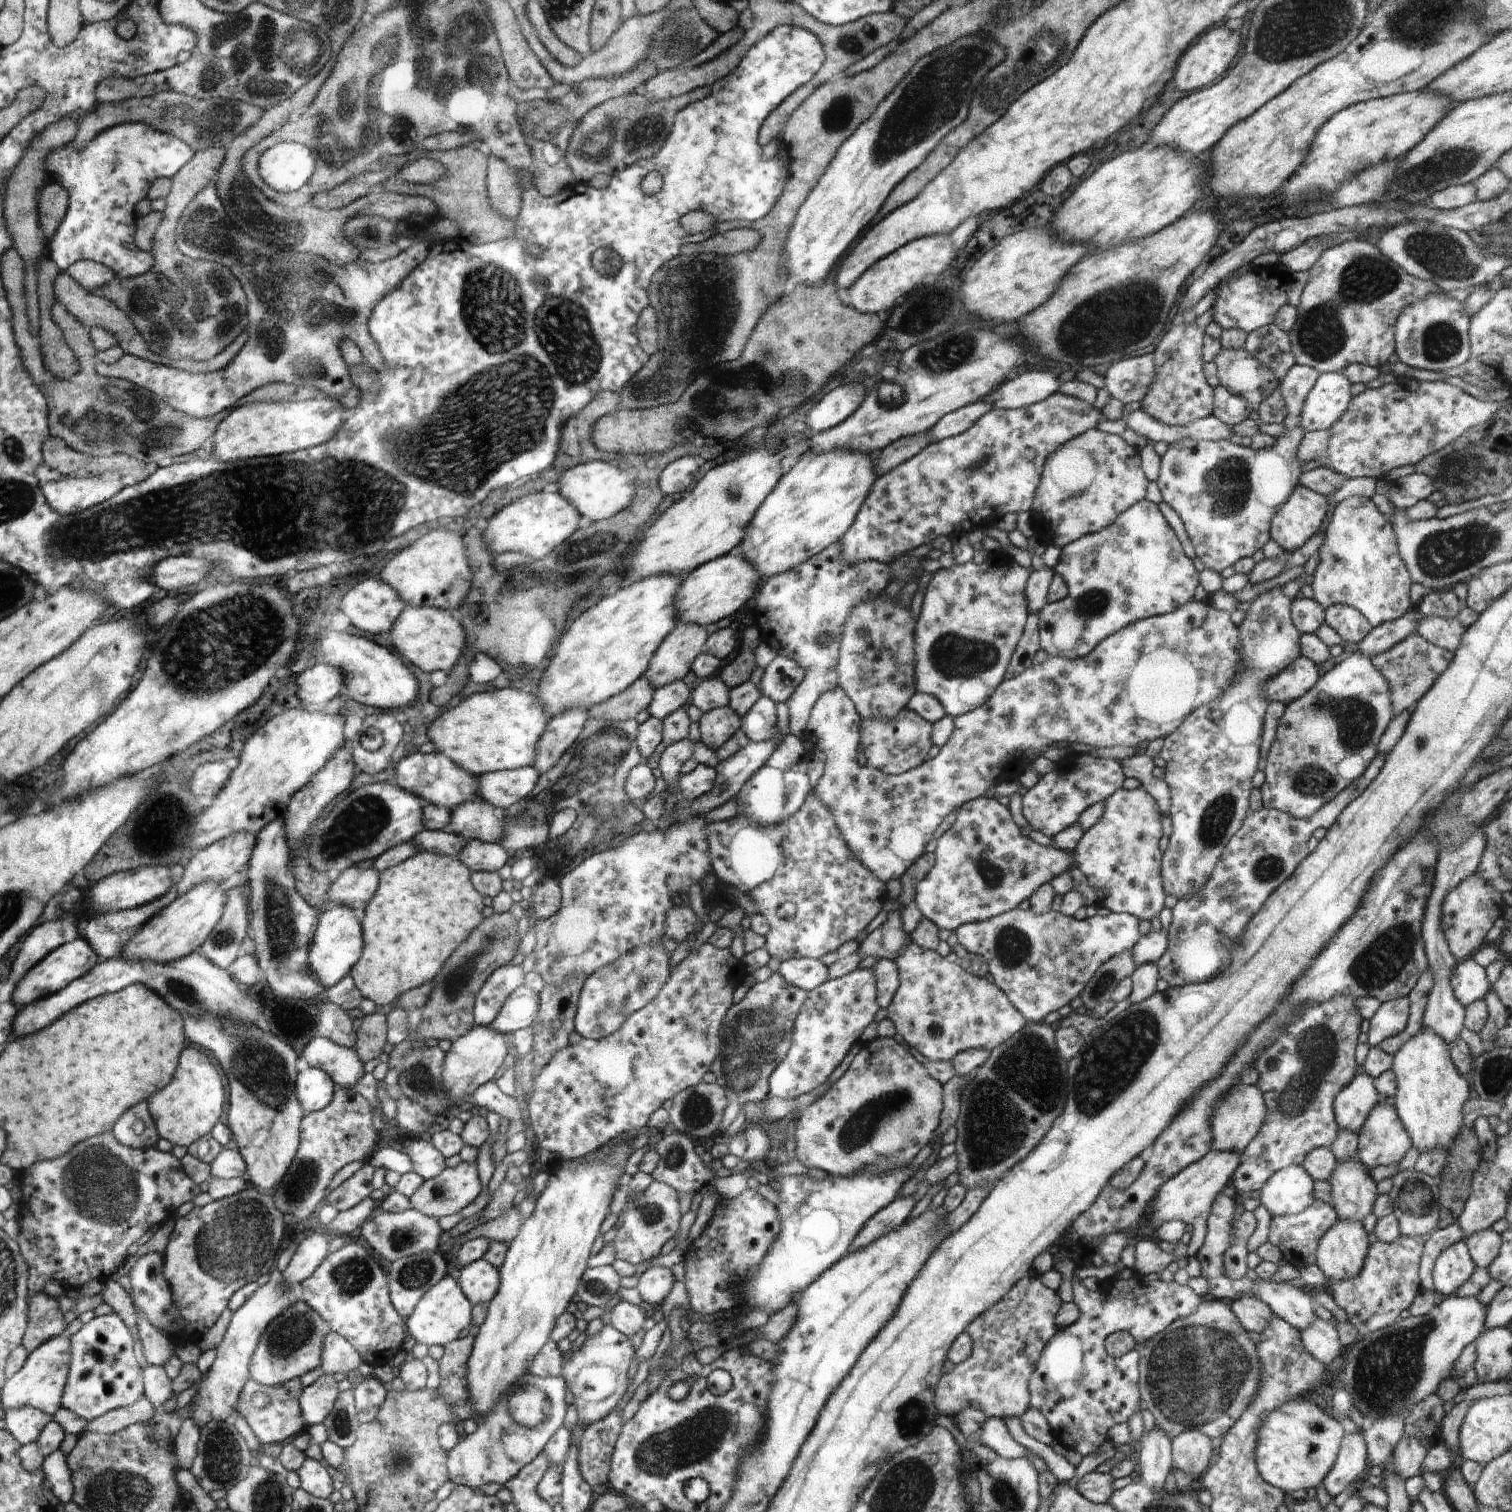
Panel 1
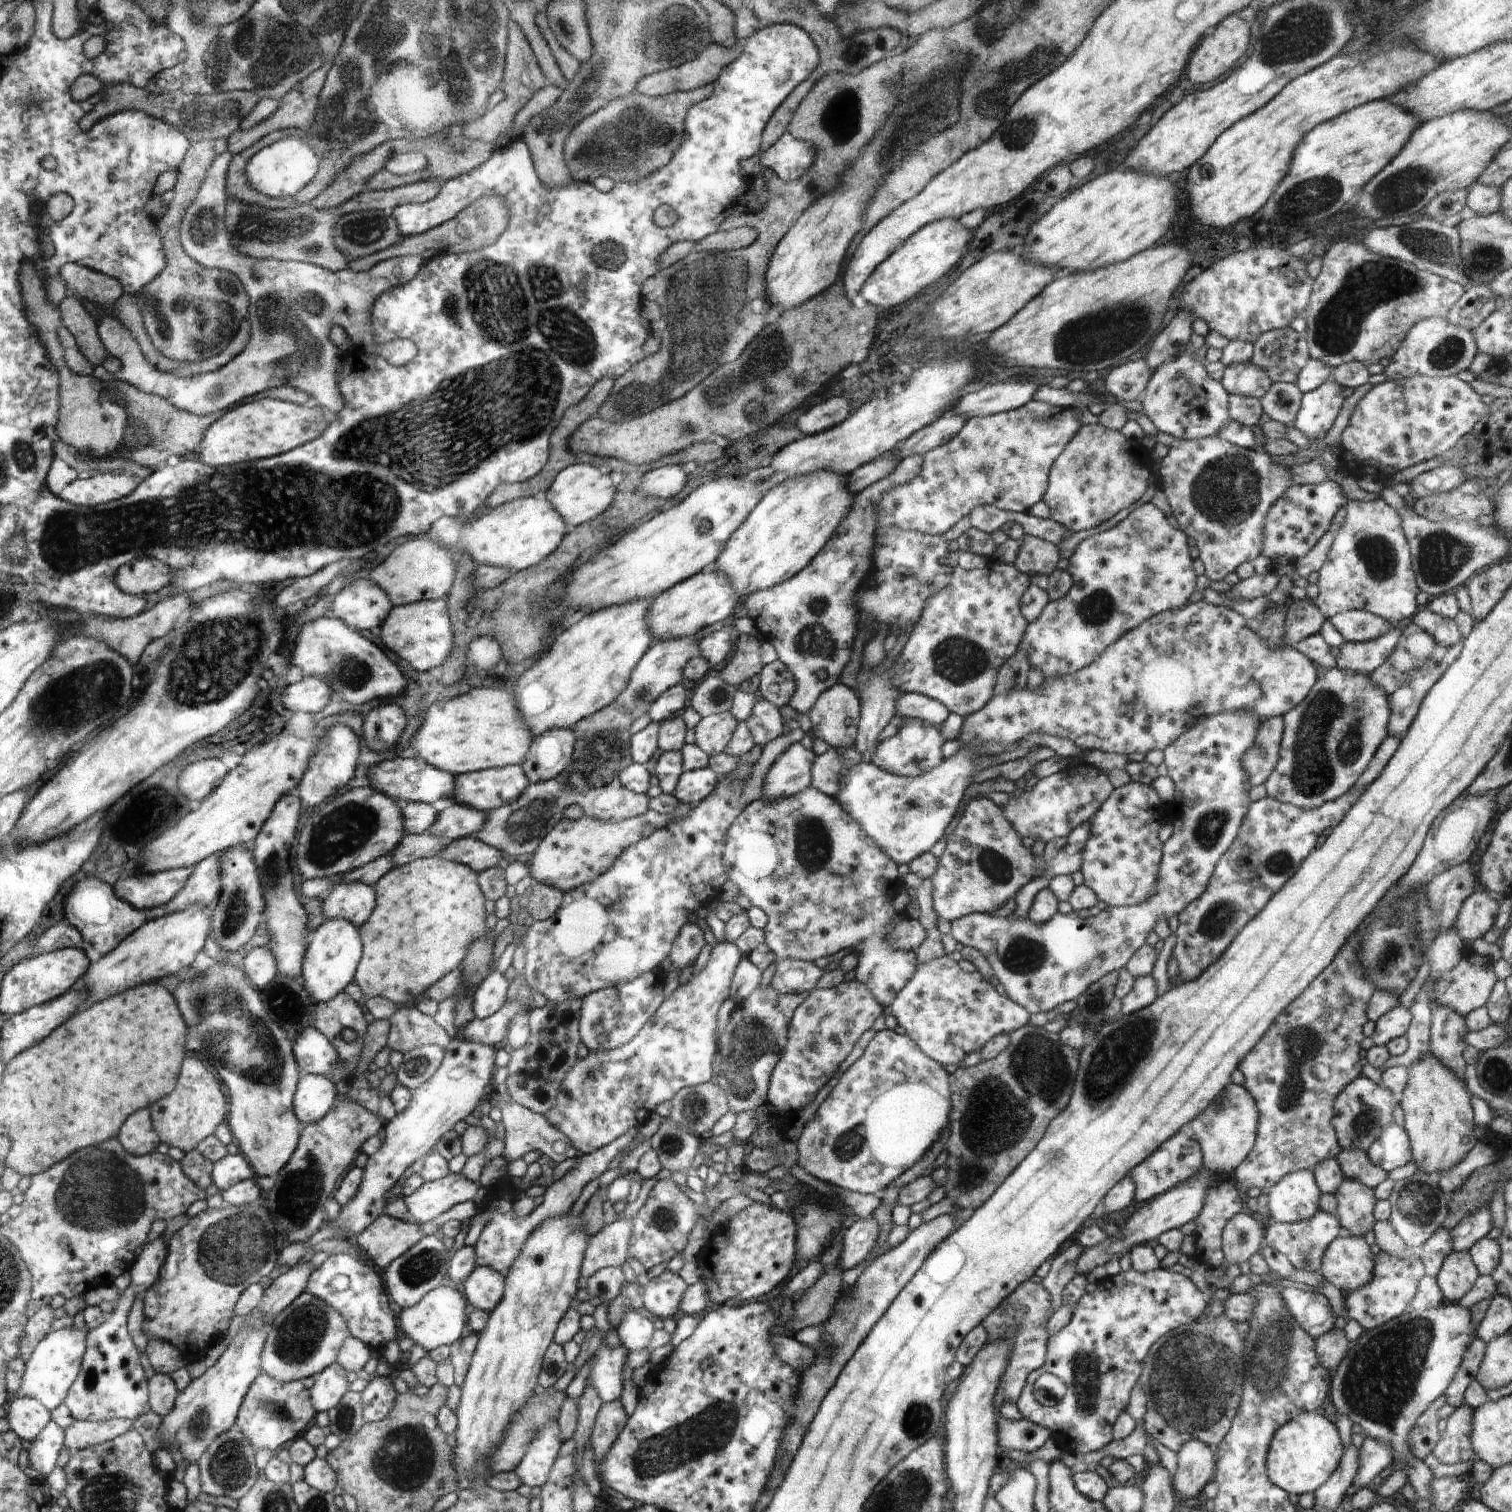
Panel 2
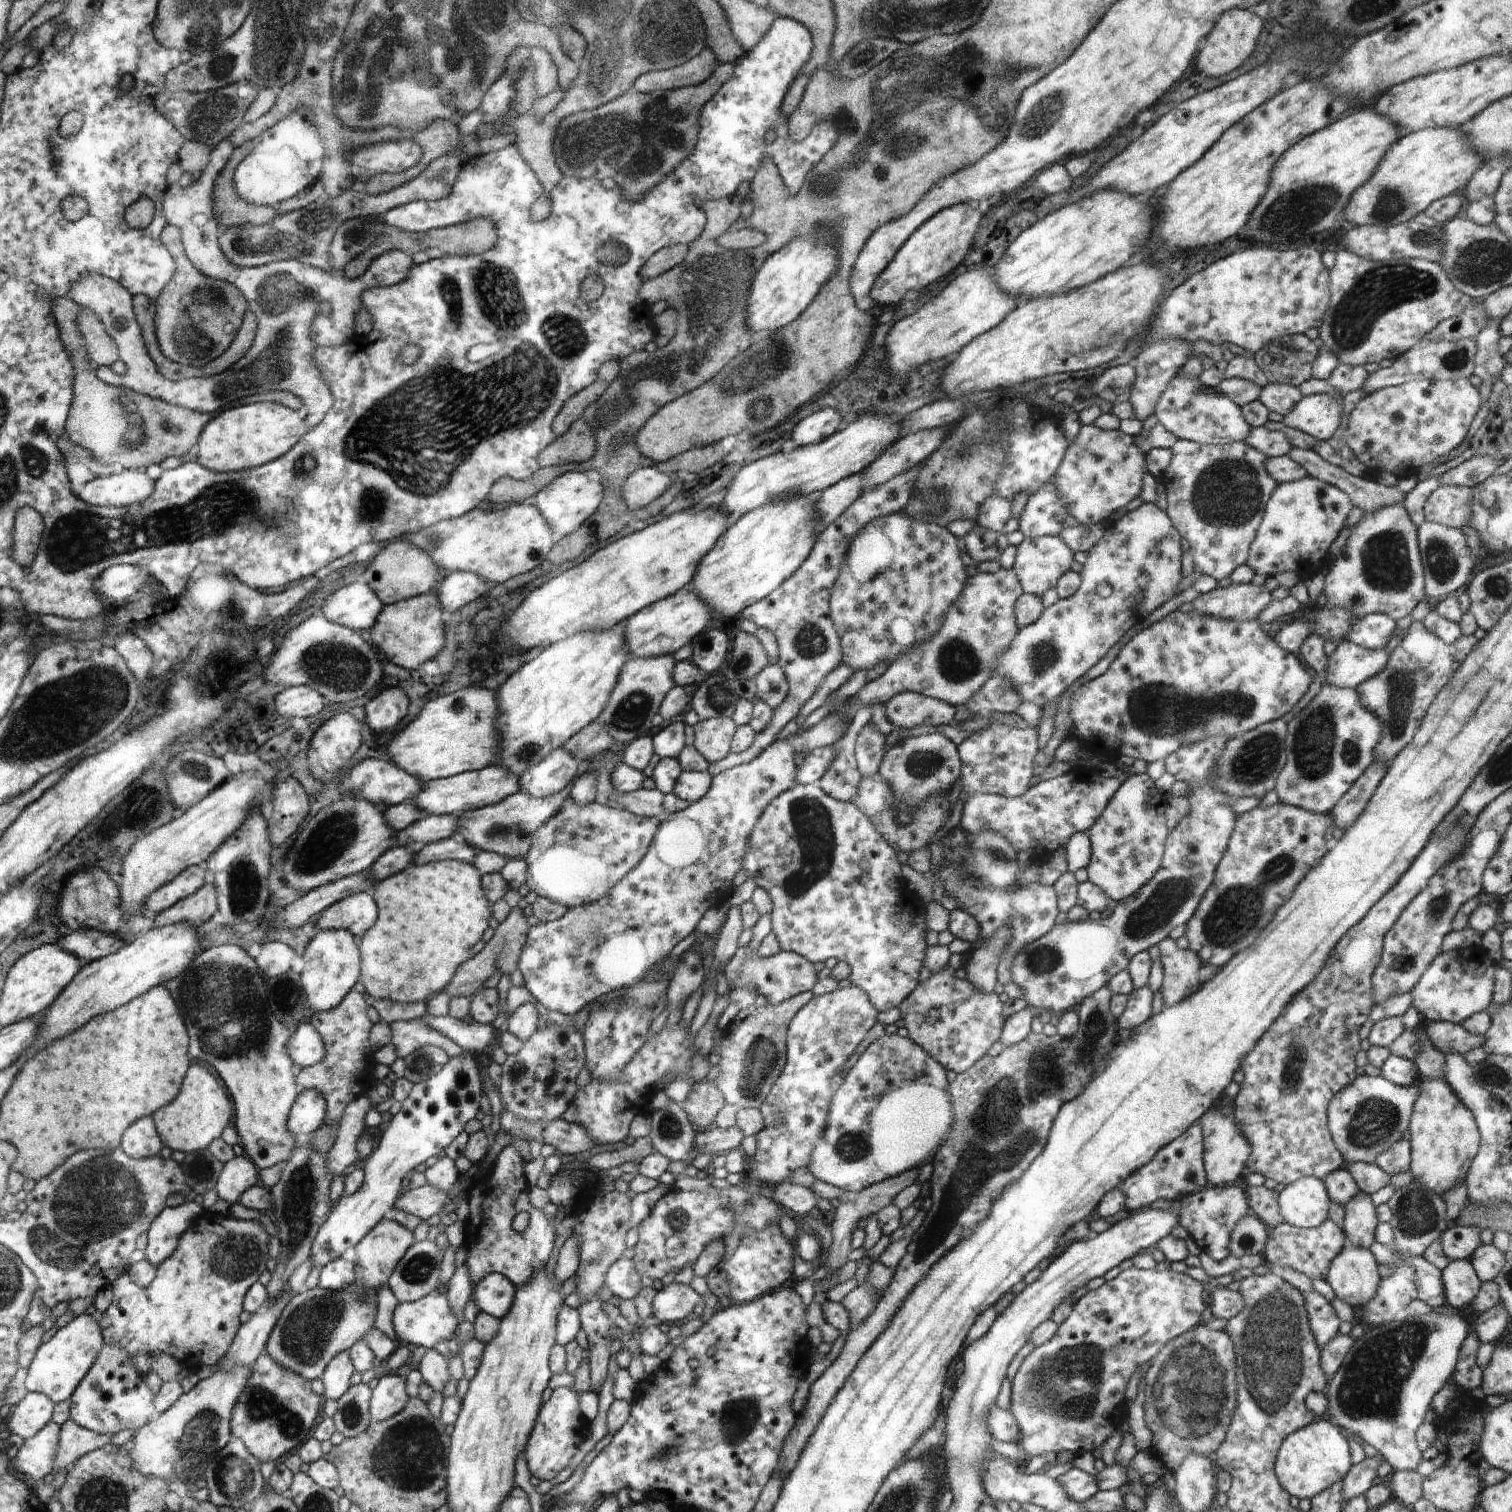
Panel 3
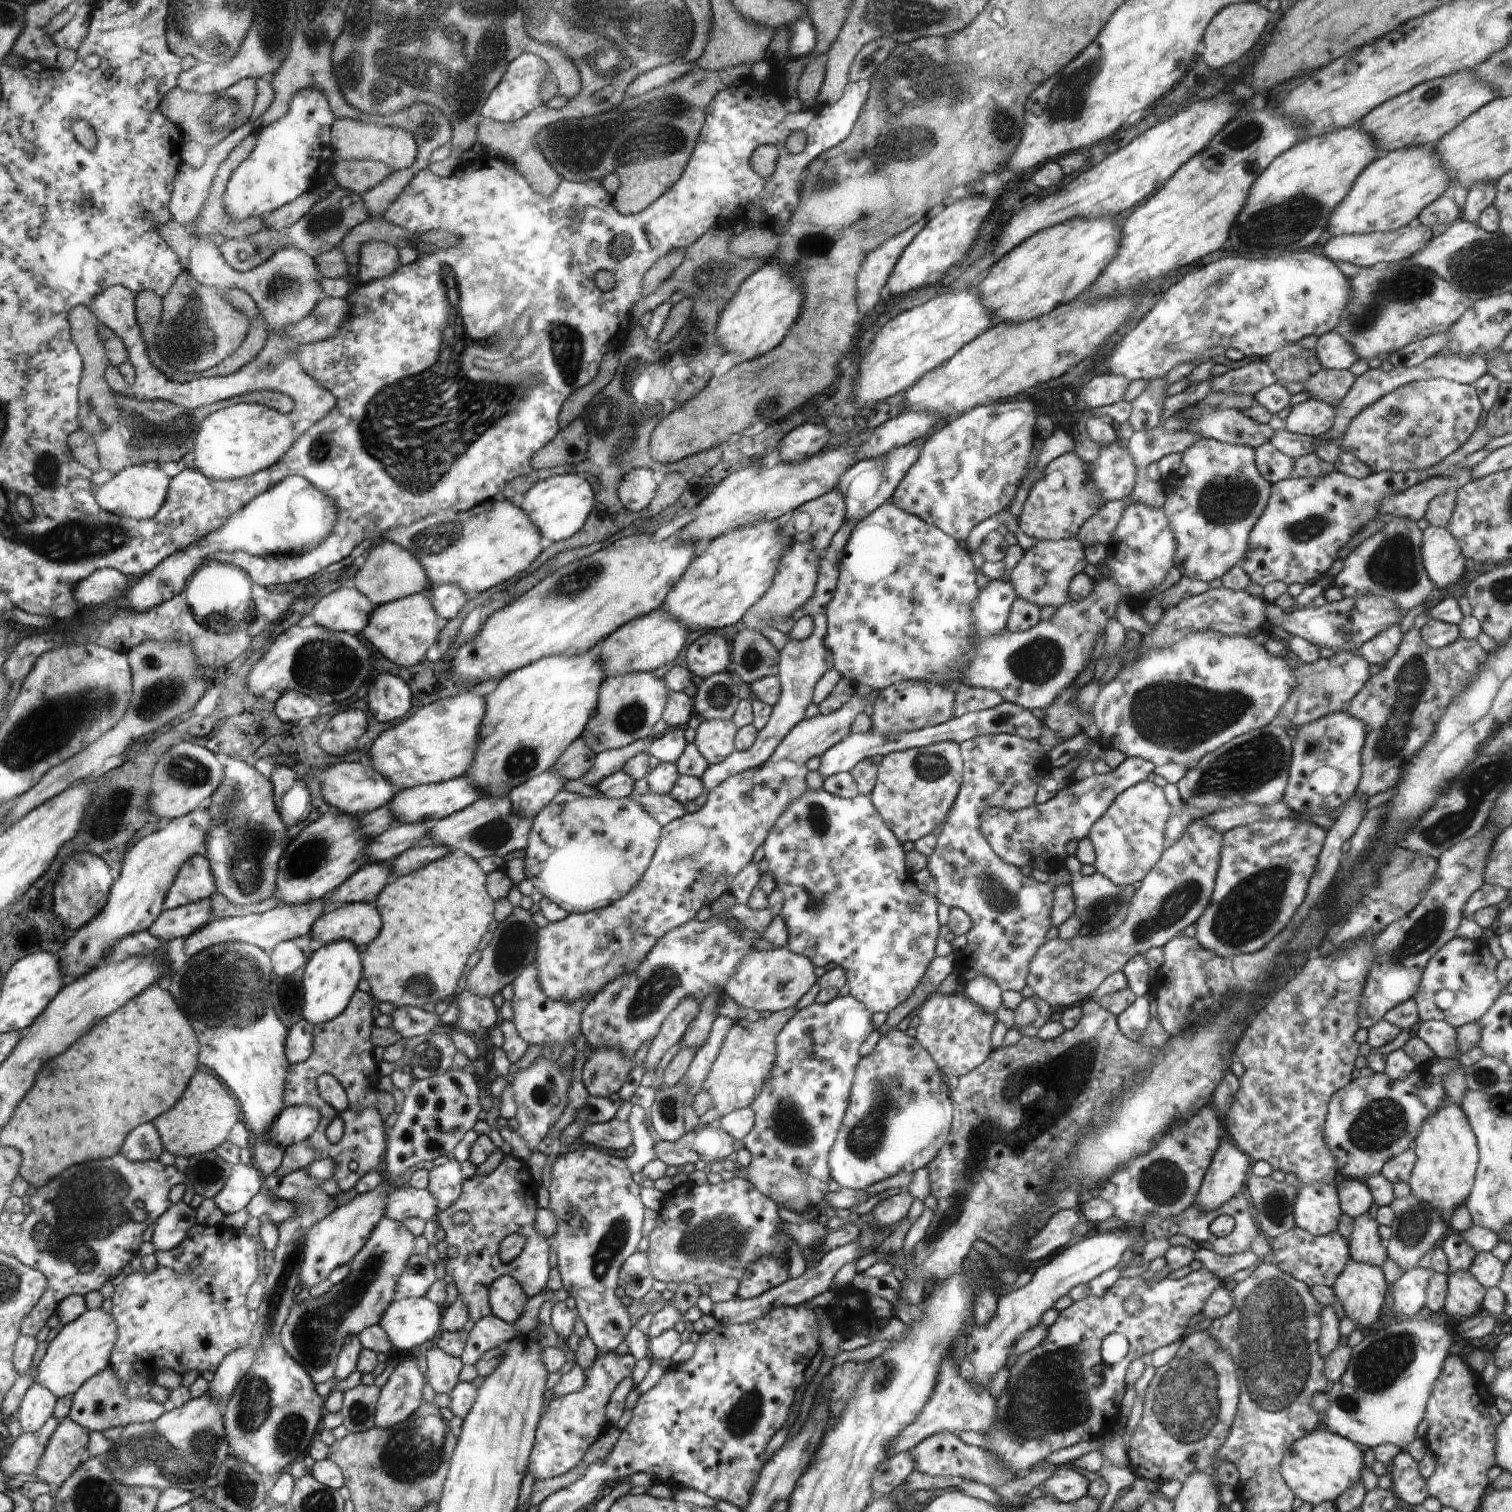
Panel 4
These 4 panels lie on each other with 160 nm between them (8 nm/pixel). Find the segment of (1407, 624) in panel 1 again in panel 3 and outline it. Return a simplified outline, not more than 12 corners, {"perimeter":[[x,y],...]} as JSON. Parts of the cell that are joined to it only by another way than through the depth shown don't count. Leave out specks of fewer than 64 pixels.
{"perimeter":[[1343,640],[1327,656],[1326,685],[1354,689],[1389,660]]}

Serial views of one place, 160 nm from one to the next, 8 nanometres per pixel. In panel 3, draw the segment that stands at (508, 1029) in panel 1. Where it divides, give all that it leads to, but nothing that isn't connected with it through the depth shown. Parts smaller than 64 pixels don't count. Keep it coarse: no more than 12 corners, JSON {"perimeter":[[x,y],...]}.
{"perimeter":[[450,1015],[424,1016],[425,1022],[461,1046],[486,1055],[496,1037],[492,1025]]}

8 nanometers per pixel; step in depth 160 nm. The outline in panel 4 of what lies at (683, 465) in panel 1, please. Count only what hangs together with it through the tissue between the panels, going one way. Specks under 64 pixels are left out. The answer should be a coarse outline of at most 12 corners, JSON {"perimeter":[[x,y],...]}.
{"perimeter":[[650,469],[632,470],[622,482],[622,502],[642,510],[659,484]]}

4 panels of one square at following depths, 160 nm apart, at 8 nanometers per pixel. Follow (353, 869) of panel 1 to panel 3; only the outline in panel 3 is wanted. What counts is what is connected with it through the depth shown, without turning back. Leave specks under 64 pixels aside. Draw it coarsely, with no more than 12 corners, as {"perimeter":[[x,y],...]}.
{"perimeter":[[369,891],[325,908],[320,931],[344,929],[362,938],[376,922]]}

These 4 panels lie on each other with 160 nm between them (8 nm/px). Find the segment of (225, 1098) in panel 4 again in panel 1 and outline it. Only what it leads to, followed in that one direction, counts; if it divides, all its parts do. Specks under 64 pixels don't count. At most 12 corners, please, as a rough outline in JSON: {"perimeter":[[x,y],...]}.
{"perimeter":[[191,1044],[150,1098],[160,1138],[188,1147],[224,1112],[224,1086]]}

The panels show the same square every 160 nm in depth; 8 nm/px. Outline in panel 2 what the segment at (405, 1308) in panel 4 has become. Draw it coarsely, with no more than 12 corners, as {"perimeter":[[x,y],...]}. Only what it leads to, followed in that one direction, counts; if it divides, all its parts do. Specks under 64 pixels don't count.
{"perimeter":[[448,1284],[401,1310],[403,1334],[427,1352],[458,1341],[464,1300]]}

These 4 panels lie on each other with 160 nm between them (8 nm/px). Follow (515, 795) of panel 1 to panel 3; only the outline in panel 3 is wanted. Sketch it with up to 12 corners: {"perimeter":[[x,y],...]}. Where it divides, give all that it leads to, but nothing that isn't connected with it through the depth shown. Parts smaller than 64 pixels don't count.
{"perimeter":[[490,764],[425,781],[412,802],[425,814],[458,815],[520,790]]}

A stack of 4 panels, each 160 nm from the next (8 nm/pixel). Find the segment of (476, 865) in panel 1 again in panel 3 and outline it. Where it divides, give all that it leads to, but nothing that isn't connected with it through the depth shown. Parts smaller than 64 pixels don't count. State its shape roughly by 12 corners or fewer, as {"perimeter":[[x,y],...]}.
{"perimeter":[[454,837],[423,846],[419,865],[454,859],[472,863],[473,846]]}

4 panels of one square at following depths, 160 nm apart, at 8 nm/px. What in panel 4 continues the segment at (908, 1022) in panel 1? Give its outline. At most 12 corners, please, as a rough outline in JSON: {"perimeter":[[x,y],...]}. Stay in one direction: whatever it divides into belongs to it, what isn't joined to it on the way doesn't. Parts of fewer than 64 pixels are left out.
{"perimeter":[[932,993],[915,1039],[947,1077],[993,1051],[997,1017],[964,993]]}

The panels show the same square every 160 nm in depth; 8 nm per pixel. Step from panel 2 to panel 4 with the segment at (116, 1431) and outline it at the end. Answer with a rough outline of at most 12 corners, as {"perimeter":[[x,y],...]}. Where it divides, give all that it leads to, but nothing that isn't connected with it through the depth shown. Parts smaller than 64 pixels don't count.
{"perimeter":[[61,1419],[34,1476],[64,1484],[89,1458],[89,1433]]}

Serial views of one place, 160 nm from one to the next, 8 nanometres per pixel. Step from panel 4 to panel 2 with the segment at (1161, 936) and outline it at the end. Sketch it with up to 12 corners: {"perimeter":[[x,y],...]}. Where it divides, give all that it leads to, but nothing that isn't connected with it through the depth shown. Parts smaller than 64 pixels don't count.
{"perimeter":[[1200,719],[1164,750],[1178,809],[1155,895],[1049,921],[970,913],[1029,1014],[1124,968],[1209,886],[1252,801],[1261,724]]}

